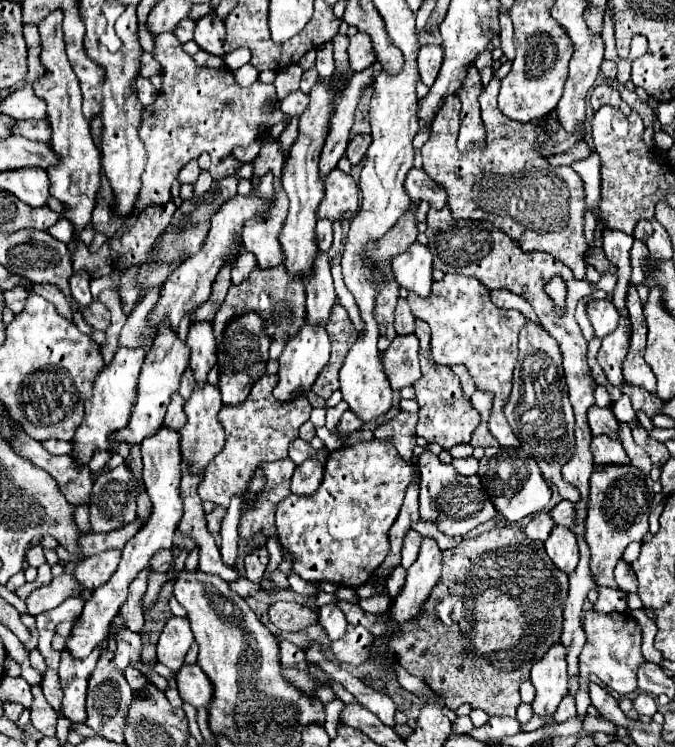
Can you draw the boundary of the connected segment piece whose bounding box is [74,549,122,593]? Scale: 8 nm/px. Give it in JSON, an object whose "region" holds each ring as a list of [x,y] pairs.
{"region":[[[110,549],[110,551],[104,551],[100,555],[88,557],[74,567],[74,579],[88,593],[92,593],[98,589],[98,585],[104,585],[110,579],[110,575],[114,575],[120,557],[122,557],[120,549]]]}

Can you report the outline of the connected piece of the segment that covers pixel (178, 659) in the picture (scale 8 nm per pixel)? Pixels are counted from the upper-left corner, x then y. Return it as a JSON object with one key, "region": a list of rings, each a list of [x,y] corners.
{"region":[[[170,617],[158,639],[158,649],[156,649],[158,661],[176,673],[184,665],[184,657],[192,641],[194,641],[194,635],[190,631],[188,619]]]}

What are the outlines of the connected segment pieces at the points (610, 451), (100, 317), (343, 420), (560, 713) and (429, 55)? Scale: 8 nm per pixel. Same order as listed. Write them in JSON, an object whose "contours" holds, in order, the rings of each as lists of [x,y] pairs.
{"contours":[[[[598,435],[592,439],[590,451],[594,455],[594,467],[606,467],[606,465],[630,465],[630,459],[622,447],[620,441],[614,441],[606,435]]],[[[94,301],[90,307],[86,307],[82,311],[84,319],[94,327],[94,329],[100,329],[100,331],[106,331],[108,325],[110,325],[110,311],[100,303],[100,301]]],[[[346,411],[346,413],[340,417],[338,425],[336,425],[338,435],[340,435],[340,437],[344,437],[344,439],[346,439],[350,433],[358,431],[358,429],[362,429],[362,421],[360,421],[352,411]]],[[[568,695],[568,697],[564,697],[562,703],[558,705],[558,711],[556,711],[556,715],[553,715],[553,719],[556,719],[558,723],[562,723],[562,721],[568,721],[568,719],[572,719],[572,717],[576,717],[576,705],[574,705],[572,695]]],[[[424,45],[420,49],[420,55],[418,55],[418,69],[420,69],[420,77],[422,77],[422,83],[426,87],[432,87],[436,77],[438,77],[438,71],[440,71],[440,65],[442,65],[442,47],[440,45]]]]}

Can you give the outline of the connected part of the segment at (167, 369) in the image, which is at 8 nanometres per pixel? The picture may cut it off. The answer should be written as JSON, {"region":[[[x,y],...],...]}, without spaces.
{"region":[[[162,323],[162,327],[158,329],[158,335],[154,337],[154,347],[150,347],[150,351],[146,353],[144,365],[142,365],[142,373],[138,379],[138,399],[136,399],[134,409],[132,409],[130,425],[114,435],[116,443],[128,443],[128,445],[142,443],[144,437],[154,435],[162,427],[164,413],[166,413],[166,407],[170,403],[170,395],[174,391],[178,391],[180,377],[182,377],[186,367],[188,367],[186,343],[180,341],[176,331],[170,331],[170,323]]]}

